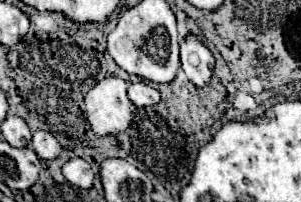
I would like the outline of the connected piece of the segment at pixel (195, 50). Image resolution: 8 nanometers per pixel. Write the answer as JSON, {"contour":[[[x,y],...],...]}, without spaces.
{"contour":[[[187,36],[181,44],[181,64],[183,70],[197,88],[205,86],[211,80],[211,72],[215,66],[215,58],[207,46],[199,42],[197,36]]]}

